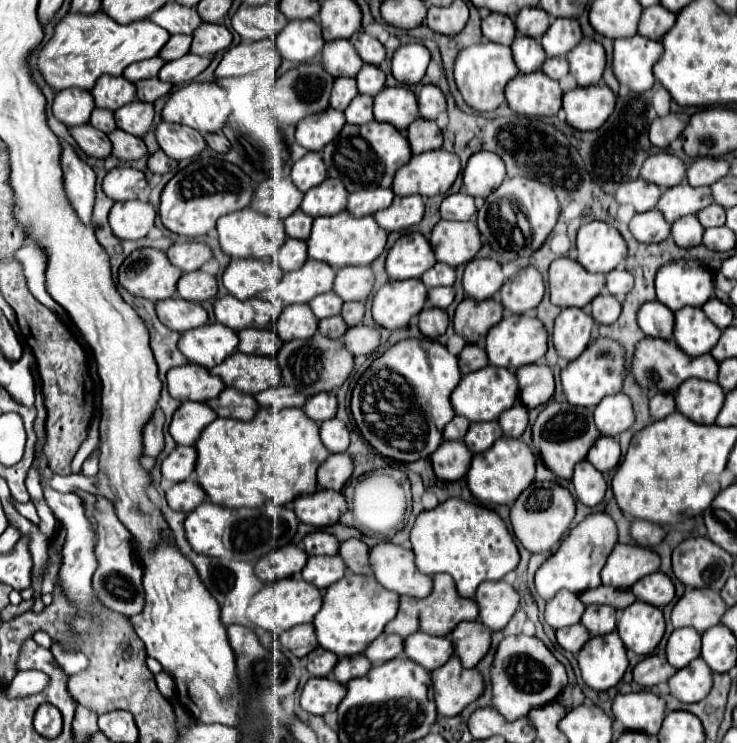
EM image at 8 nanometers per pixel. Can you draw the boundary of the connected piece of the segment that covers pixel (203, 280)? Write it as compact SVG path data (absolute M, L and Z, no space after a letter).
M203 271L183 273L177 283L177 295L193 303L207 301L217 295L217 279Z

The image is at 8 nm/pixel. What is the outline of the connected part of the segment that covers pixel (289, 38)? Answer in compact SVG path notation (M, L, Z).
M313 19L289 21L277 37L281 57L293 63L305 63L313 59L317 53L321 53L323 45L325 41L321 37L321 27Z

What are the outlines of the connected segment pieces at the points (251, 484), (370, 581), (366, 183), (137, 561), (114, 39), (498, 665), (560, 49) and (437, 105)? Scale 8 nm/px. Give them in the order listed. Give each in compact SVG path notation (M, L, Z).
M259 409L251 421L217 417L195 443L197 483L221 507L263 507L267 501L283 506L299 495L317 491L317 467L329 457L319 439L319 425L303 409L271 413Z
M351 573L351 581L343 577L341 581L327 587L323 597L323 607L315 615L315 631L319 645L333 651L339 657L359 655L369 647L373 639L383 633L383 627L397 615L399 595L381 587L375 577Z
M371 121L367 125L345 125L341 133L323 149L323 161L329 177L339 177L349 193L359 189L391 187L395 171L411 159L411 147L405 135L393 125Z
M95 495L97 503L95 503L95 511L93 511L93 519L97 523L97 547L95 547L95 555L99 561L99 567L93 575L93 589L97 593L97 597L101 599L101 603L121 615L133 617L137 613L141 613L143 605L145 605L145 593L143 593L143 585L141 585L141 557L139 551L135 549L137 543L133 539L133 535L125 529L125 525L117 519L115 511L113 511L113 503L103 497L103 495Z
M97 11L93 15L67 13L57 23L51 41L37 53L37 67L55 91L69 87L89 91L101 75L107 73L117 77L123 75L125 67L129 67L131 63L157 57L169 37L169 31L155 25L151 19L119 25L103 11Z
M515 635L505 637L495 653L491 665L491 685L493 685L493 709L497 709L507 721L525 717L533 707L543 707L563 691L567 685L567 671L553 653L537 637Z
M555 19L541 39L547 57L567 55L581 41L581 27L577 19Z
M423 85L417 95L417 101L419 101L421 117L425 117L425 119L435 119L439 113L443 113L447 109L445 95L437 85Z

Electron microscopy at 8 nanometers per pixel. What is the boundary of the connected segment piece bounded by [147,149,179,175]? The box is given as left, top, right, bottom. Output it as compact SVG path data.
M161 149L157 151L157 153L153 153L153 155L149 155L149 171L153 171L153 173L167 173L167 171L171 171L171 169L175 169L179 163L177 161L173 161L171 157L167 157Z

